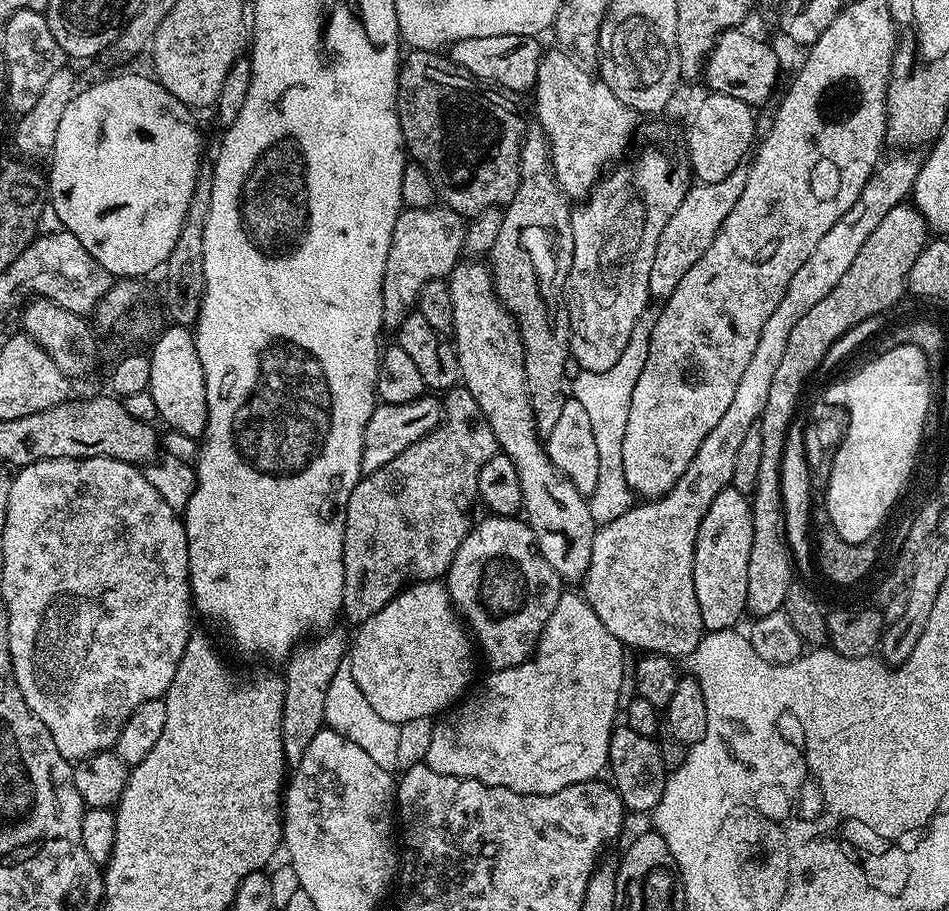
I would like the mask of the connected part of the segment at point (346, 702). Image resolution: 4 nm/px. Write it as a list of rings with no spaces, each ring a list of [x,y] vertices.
[[[341,666],[338,674],[330,682],[330,690],[326,690],[326,714],[324,722],[327,727],[334,729],[338,734],[350,738],[354,746],[366,750],[367,756],[372,761],[378,762],[382,770],[390,773],[397,771],[398,762],[398,730],[400,725],[394,722],[386,722],[374,711],[374,706],[366,702],[362,690],[358,690],[358,682],[354,682],[354,674],[351,667]]]

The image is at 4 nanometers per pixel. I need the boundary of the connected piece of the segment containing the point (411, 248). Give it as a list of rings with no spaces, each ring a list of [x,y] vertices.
[[[447,206],[431,208],[404,208],[394,222],[394,234],[390,250],[386,254],[386,274],[384,275],[384,328],[394,330],[417,307],[420,291],[426,282],[442,280],[452,275],[452,269],[461,259],[464,249],[465,217]]]

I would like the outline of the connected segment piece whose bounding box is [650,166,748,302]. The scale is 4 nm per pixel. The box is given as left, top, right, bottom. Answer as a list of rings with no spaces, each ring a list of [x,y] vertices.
[[[741,166],[730,170],[722,182],[696,182],[689,187],[682,202],[678,202],[678,210],[670,214],[670,222],[662,226],[662,234],[654,250],[654,263],[650,266],[650,297],[653,301],[663,302],[670,294],[674,294],[674,286],[682,282],[686,270],[690,270],[690,266],[694,266],[694,262],[706,254],[710,242],[714,242],[718,234],[720,224],[726,222],[726,214],[734,210],[734,202],[738,202],[742,195],[747,177],[747,167]]]

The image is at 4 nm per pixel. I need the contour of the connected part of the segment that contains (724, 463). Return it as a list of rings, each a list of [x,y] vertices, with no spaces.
[[[912,150],[897,151],[897,156],[892,156],[889,160],[887,157],[877,167],[874,175],[866,182],[862,194],[858,194],[858,202],[854,202],[854,206],[850,206],[850,210],[846,210],[846,214],[842,214],[842,218],[838,218],[838,222],[834,222],[834,226],[830,226],[830,230],[822,234],[818,246],[814,246],[814,254],[810,254],[810,258],[802,262],[798,274],[790,278],[790,286],[786,286],[786,294],[782,302],[778,302],[778,310],[774,310],[774,314],[766,318],[766,326],[762,326],[758,346],[754,346],[754,354],[750,354],[750,362],[746,362],[746,370],[742,370],[742,378],[734,390],[730,407],[726,414],[722,414],[718,426],[714,426],[714,430],[706,434],[702,446],[698,446],[698,454],[694,454],[682,478],[678,478],[678,482],[665,496],[633,503],[632,508],[622,514],[622,518],[614,518],[614,522],[597,527],[596,535],[592,537],[590,564],[582,581],[582,595],[594,614],[602,618],[602,626],[606,626],[606,630],[610,630],[610,634],[614,634],[614,638],[618,638],[629,649],[641,648],[639,651],[644,654],[687,658],[700,645],[705,631],[702,614],[698,610],[698,598],[694,598],[694,542],[698,536],[698,526],[702,518],[706,518],[710,502],[714,502],[722,489],[732,483],[734,458],[738,454],[742,438],[746,438],[746,434],[759,421],[762,406],[766,406],[766,394],[770,394],[770,378],[774,378],[774,370],[781,362],[790,330],[794,330],[798,318],[802,318],[802,314],[806,314],[806,310],[810,310],[814,302],[826,298],[826,294],[830,294],[830,290],[838,286],[838,278],[842,278],[842,274],[850,270],[858,250],[862,250],[866,238],[870,238],[878,222],[882,222],[882,218],[890,214],[893,206],[905,203],[911,197],[922,163],[921,157],[916,157],[914,153]]]

